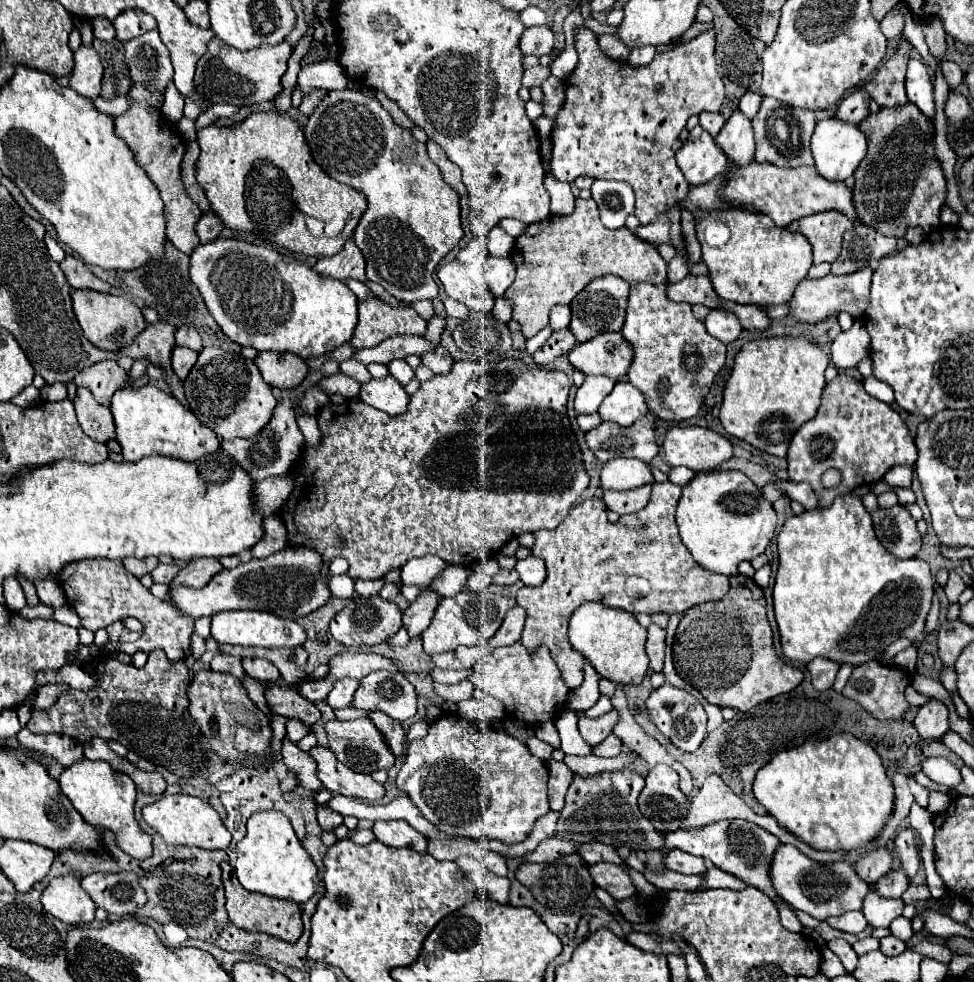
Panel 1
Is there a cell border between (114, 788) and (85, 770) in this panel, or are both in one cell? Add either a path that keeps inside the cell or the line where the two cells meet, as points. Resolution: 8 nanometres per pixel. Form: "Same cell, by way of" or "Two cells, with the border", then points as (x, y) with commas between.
Same cell, by way of (97, 786)

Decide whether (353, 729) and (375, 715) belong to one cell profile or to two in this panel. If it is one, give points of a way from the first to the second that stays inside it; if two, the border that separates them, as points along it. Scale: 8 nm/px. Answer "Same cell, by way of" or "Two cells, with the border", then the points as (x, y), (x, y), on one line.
Two cells, with the border (369, 718), (383, 733), (383, 736), (387, 739), (387, 744), (391, 747), (396, 757)

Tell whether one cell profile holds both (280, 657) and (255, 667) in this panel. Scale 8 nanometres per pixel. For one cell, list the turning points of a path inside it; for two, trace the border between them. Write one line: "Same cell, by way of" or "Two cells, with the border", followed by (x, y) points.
Two cells, with the border (242, 659), (248, 657), (267, 659), (272, 665), (277, 667), (277, 670), (281, 673), (281, 679)

